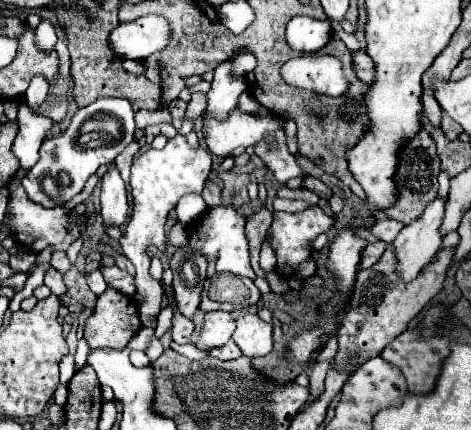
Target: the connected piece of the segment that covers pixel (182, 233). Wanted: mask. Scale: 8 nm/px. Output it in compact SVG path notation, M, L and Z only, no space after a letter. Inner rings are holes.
M177 222L170 230L170 233L168 235L168 242L174 246L182 247L188 243L189 240L189 234L187 229L187 225L182 224L181 222Z

